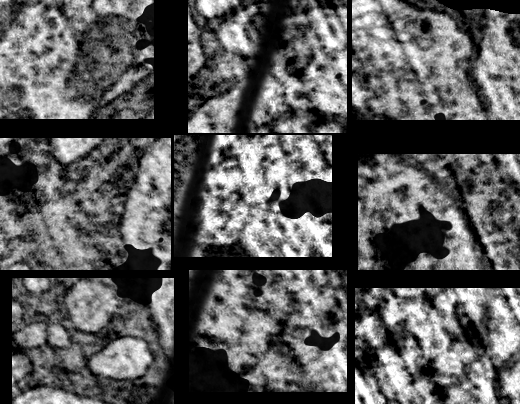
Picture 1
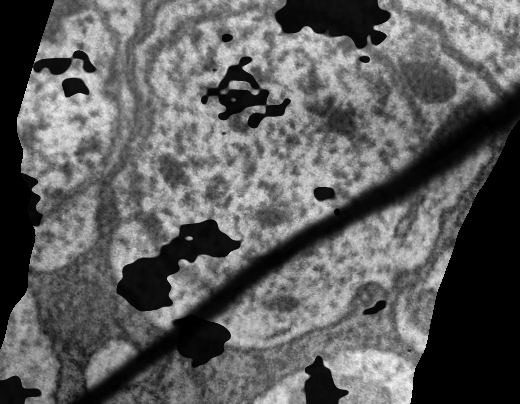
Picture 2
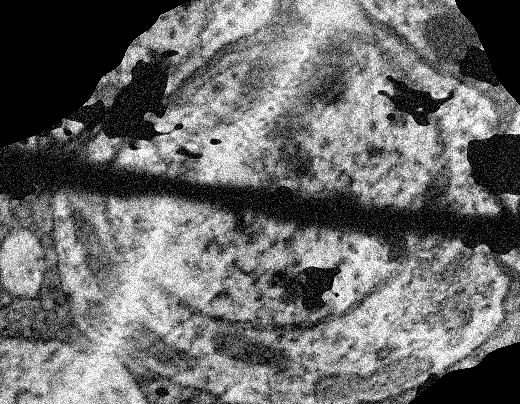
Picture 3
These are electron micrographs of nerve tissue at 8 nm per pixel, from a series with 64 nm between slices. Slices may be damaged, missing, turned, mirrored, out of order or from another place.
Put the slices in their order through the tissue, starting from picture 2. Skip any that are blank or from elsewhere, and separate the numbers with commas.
2, 1, 3

